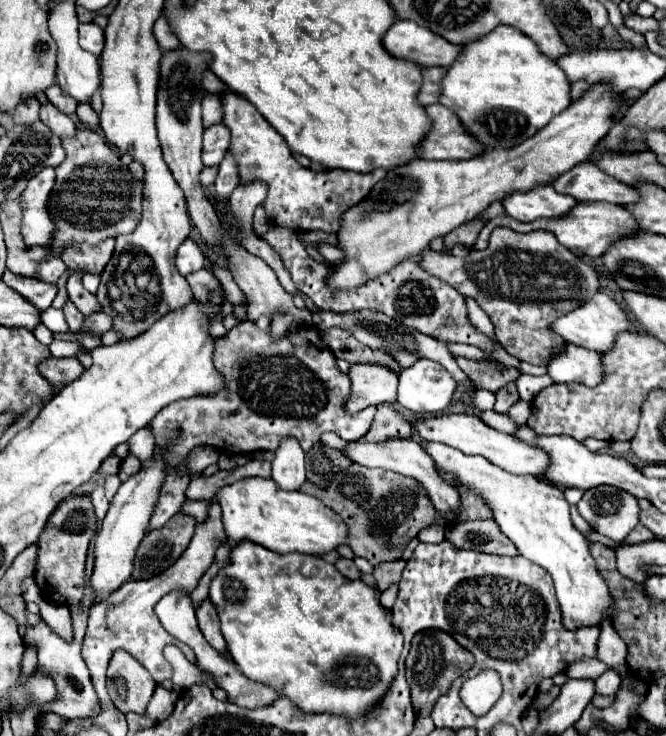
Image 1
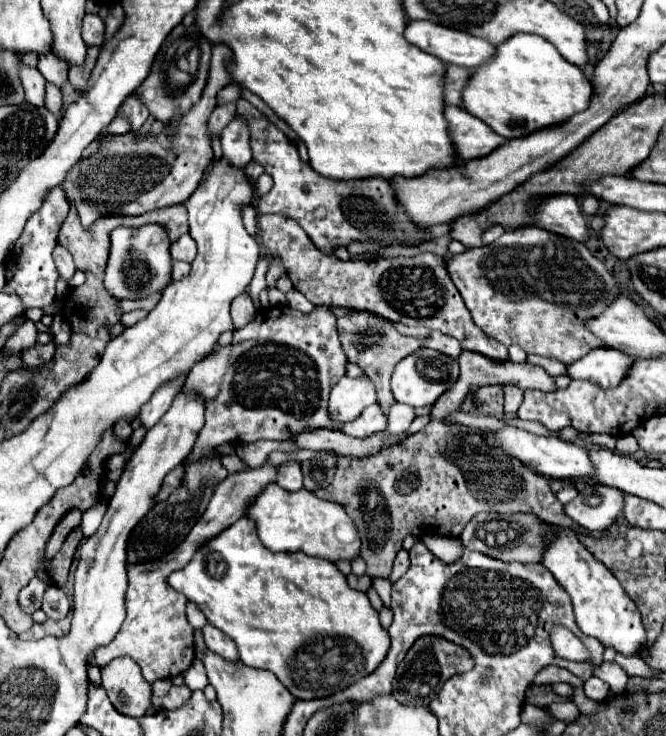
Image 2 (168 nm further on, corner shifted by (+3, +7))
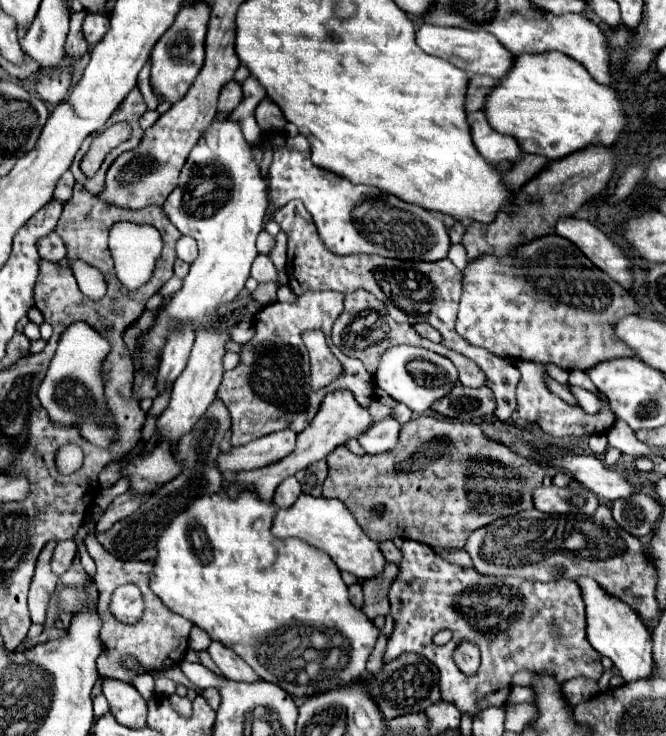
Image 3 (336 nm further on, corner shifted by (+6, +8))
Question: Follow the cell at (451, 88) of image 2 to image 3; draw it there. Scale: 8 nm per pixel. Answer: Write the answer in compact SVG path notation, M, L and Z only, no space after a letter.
M474 74L468 82L468 90L466 90L466 100L464 100L464 110L466 112L476 112L480 110L486 94L492 90L492 86L496 84L494 78L484 76L484 74Z

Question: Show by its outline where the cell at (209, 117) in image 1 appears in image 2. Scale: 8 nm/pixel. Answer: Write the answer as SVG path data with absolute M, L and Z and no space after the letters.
M233 81L233 83L229 83L225 89L221 89L219 91L219 95L217 95L217 103L227 103L227 101L237 101L239 97L241 97L241 85L237 83L237 81Z

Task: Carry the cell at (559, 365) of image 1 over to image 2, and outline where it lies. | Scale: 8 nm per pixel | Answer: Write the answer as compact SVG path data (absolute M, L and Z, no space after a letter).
M603 347L593 349L591 353L587 353L587 357L571 363L567 371L571 379L585 379L603 389L611 389L627 377L627 369L631 369L631 363L633 359L629 355Z

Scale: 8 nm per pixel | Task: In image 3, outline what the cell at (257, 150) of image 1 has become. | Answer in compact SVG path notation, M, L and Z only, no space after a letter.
M266 132L264 142L268 142L272 146L272 164L268 168L268 196L274 204L274 208L282 208L292 198L300 198L304 202L306 210L312 214L318 234L330 252L334 252L334 254L378 254L378 256L386 256L386 258L426 260L426 262L446 258L448 248L450 248L450 238L448 238L446 226L444 226L444 222L440 222L440 218L436 218L426 208L420 208L418 204L408 204L408 202L400 200L398 196L386 194L382 190L366 186L366 184L352 184L346 178L340 178L328 170L314 166L310 160L310 144L304 136L290 138L286 132Z

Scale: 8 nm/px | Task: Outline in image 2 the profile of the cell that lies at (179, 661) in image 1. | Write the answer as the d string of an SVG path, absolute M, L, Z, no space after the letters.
M193 661L191 667L183 673L183 679L185 679L185 685L191 689L191 691L197 691L197 689L205 689L209 685L207 681L207 675L205 675L205 667L201 661Z

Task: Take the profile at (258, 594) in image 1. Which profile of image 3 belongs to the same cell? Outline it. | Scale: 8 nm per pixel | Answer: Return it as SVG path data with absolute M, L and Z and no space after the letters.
M224 490L218 492L218 494L200 496L200 500L194 500L188 506L188 510L184 514L176 516L170 522L170 526L162 532L162 536L158 540L158 558L154 560L154 568L150 572L150 588L172 612L176 612L176 614L188 618L190 622L194 622L196 626L204 628L212 640L218 640L224 646L232 648L242 660L246 660L252 666L252 670L262 680L278 684L280 688L284 688L294 698L310 698L310 696L322 692L324 688L332 688L332 686L338 688L338 686L350 684L358 676L362 676L364 668L366 668L366 662L368 662L368 658L374 650L374 644L376 644L376 638L378 638L380 630L372 624L372 620L368 620L364 616L364 612L360 608L354 608L354 604L350 604L348 586L344 586L344 582L340 578L340 570L336 568L336 564L332 564L332 560L324 552L316 550L316 548L312 548L306 542L296 540L296 538L276 540L276 544L274 544L274 536L270 534L272 516L274 516L274 506L270 502L258 500L250 492L240 494L236 500L232 500L232 498L228 500Z

